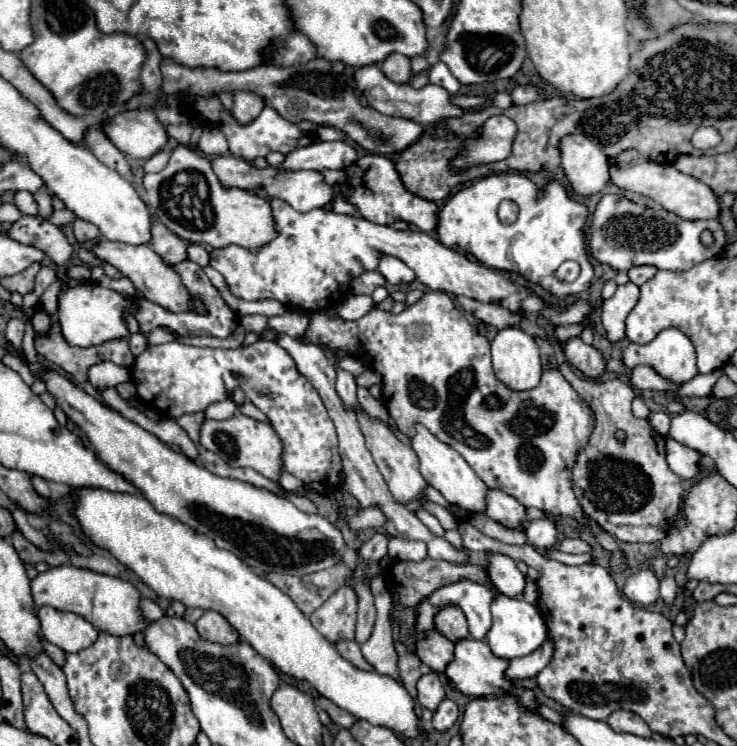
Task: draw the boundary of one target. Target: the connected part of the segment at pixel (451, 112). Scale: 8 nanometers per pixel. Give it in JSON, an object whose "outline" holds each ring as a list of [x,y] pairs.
{"outline":[[[367,65],[367,67],[357,69],[355,83],[365,93],[369,105],[375,111],[389,115],[389,117],[403,117],[403,119],[413,119],[413,121],[423,123],[423,125],[433,125],[433,123],[463,115],[463,109],[451,101],[453,95],[445,87],[427,83],[425,87],[415,89],[415,87],[411,87],[411,83],[395,83],[395,81],[387,79],[387,75],[381,71],[379,65]]]}

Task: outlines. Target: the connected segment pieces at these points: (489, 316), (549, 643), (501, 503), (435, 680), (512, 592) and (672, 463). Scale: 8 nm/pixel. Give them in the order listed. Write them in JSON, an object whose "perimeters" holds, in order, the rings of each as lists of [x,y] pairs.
{"perimeters":[[[[457,297],[459,303],[463,305],[465,311],[473,313],[473,317],[481,319],[487,325],[493,325],[497,329],[507,329],[507,327],[519,327],[523,321],[521,313],[515,313],[507,307],[503,307],[501,303],[483,303],[483,301],[475,301],[469,297]]],[[[547,637],[545,643],[539,649],[535,649],[533,653],[529,653],[525,657],[519,657],[519,659],[511,659],[505,675],[511,681],[521,681],[521,679],[527,679],[527,677],[535,677],[539,671],[543,671],[549,665],[551,657],[553,657],[553,639]]],[[[491,489],[489,501],[487,501],[487,515],[501,523],[507,529],[523,531],[523,519],[525,519],[525,507],[513,499],[511,495],[505,495],[503,491]]],[[[427,673],[417,681],[417,691],[419,691],[419,703],[429,709],[435,711],[437,705],[445,699],[445,689],[443,689],[443,681],[437,673]]],[[[489,555],[489,575],[499,593],[509,597],[521,597],[525,589],[525,575],[517,569],[517,563],[507,555]]],[[[667,439],[667,463],[681,479],[691,479],[697,471],[699,453],[691,447],[685,447],[673,439]]]]}

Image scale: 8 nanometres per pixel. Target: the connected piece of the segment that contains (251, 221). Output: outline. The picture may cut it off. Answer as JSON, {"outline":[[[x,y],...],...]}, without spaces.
{"outline":[[[177,145],[173,149],[163,171],[147,173],[143,177],[143,187],[151,213],[155,213],[171,233],[187,243],[205,243],[215,249],[241,245],[255,251],[275,237],[269,201],[245,189],[223,187],[211,161],[185,145]]]}

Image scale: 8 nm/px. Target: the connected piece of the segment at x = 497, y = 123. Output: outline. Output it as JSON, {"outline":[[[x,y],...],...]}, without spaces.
{"outline":[[[505,115],[491,117],[483,125],[481,137],[477,141],[465,141],[465,153],[453,159],[453,167],[465,169],[469,165],[493,163],[493,161],[505,159],[511,151],[515,131],[517,127],[509,117]]]}

